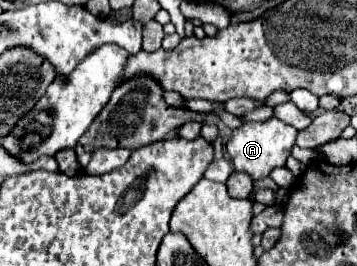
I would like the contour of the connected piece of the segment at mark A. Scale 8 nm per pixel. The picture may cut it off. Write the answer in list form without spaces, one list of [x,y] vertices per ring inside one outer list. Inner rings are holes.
[[[271,118],[267,122],[243,122],[241,128],[233,130],[233,136],[225,144],[225,150],[233,162],[235,172],[243,172],[249,174],[253,180],[261,180],[267,178],[273,168],[285,166],[285,160],[295,144],[295,138],[297,130],[277,118]]]

